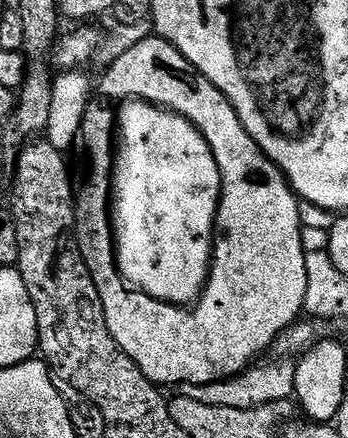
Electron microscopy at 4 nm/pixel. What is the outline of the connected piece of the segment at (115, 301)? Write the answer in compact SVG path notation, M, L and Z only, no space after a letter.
M157 34L147 35L145 40L136 42L136 46L113 57L109 63L110 69L102 76L102 92L108 99L117 102L127 98L145 100L147 104L178 112L185 120L196 125L216 158L216 166L222 175L222 197L218 200L218 222L209 263L210 274L196 307L169 304L131 288L118 270L112 223L110 179L114 171L112 149L116 144L116 112L115 109L101 108L98 102L91 103L84 114L80 144L86 147L87 174L94 180L102 181L98 188L91 190L90 196L82 191L77 193L74 217L78 249L92 274L92 282L96 282L108 330L112 338L116 338L116 346L120 346L120 350L124 350L124 354L128 354L128 358L132 358L132 362L136 362L142 373L156 385L216 383L238 376L257 361L254 359L261 352L270 352L278 336L301 317L298 315L303 315L308 294L308 248L302 245L304 225L300 201L287 184L286 177L263 154L260 146L256 146L252 134L244 130L232 102L228 102L228 98L224 98L224 94L220 94L220 90L216 90L216 86L212 86L212 82L208 82L208 78L204 78L204 74L200 74L196 66L192 66L192 62L188 62L188 58L184 58L184 54L180 54L180 50L176 50L176 46L169 44L165 38Z

